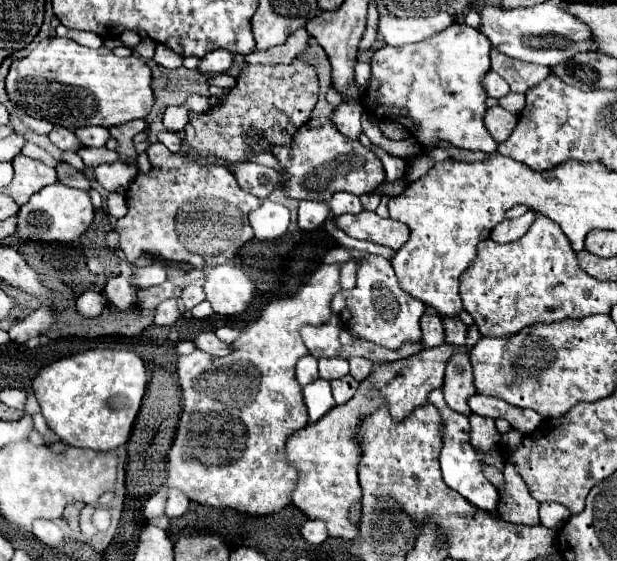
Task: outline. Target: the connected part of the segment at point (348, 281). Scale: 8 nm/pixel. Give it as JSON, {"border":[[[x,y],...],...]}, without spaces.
{"border":[[[349,260],[341,264],[341,272],[339,272],[341,290],[351,290],[355,286],[355,268],[357,268],[357,260]]]}

